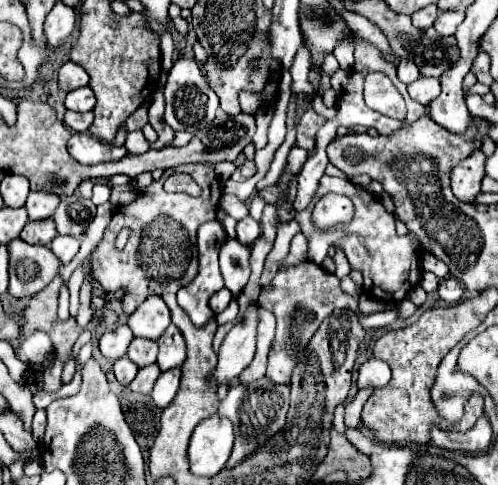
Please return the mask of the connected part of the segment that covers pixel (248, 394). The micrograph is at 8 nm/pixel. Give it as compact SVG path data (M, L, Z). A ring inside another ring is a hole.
M261 378L253 384L237 384L231 386L225 400L219 404L219 414L227 416L235 426L235 446L227 466L235 466L243 458L251 456L259 444L267 442L273 434L277 434L285 424L285 414L289 408L289 386L273 384L267 378Z

